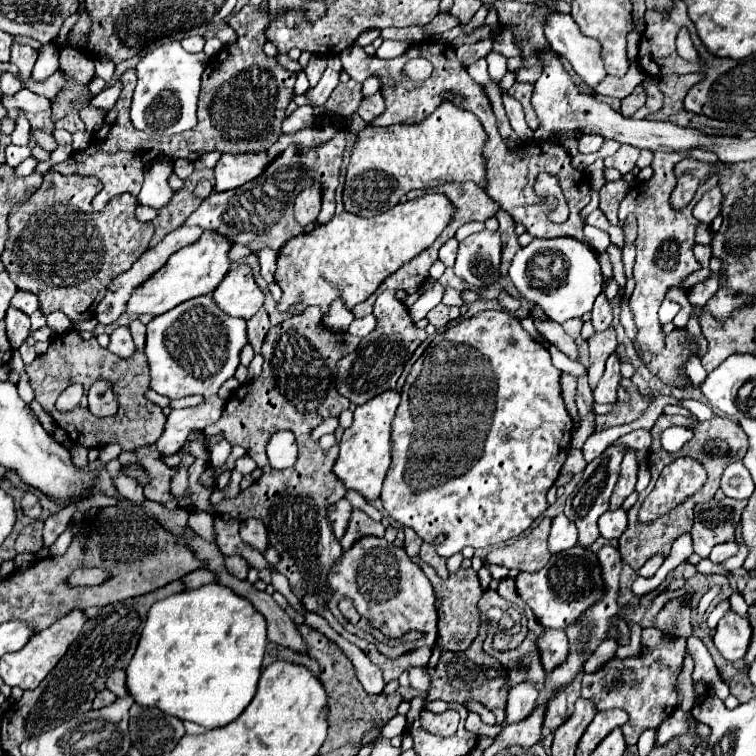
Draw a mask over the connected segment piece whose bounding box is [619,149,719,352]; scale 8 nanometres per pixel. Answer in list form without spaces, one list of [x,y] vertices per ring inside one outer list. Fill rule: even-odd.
[[[691,149],[686,153],[665,153],[653,152],[653,176],[649,180],[649,184],[637,184],[621,202],[619,206],[619,220],[625,222],[625,218],[633,212],[637,216],[639,222],[639,232],[637,232],[637,258],[635,258],[635,268],[633,268],[633,278],[635,278],[635,290],[631,294],[629,306],[635,314],[635,324],[639,328],[639,346],[643,346],[643,350],[651,350],[651,352],[659,352],[663,350],[663,342],[665,342],[665,334],[661,330],[661,322],[657,318],[657,310],[661,306],[661,302],[665,300],[667,290],[671,288],[681,288],[683,280],[693,274],[695,270],[701,270],[701,264],[695,260],[693,256],[693,246],[695,246],[695,228],[697,222],[691,214],[695,202],[698,202],[703,194],[718,184],[719,176],[717,172],[711,174],[707,180],[698,188],[693,196],[693,200],[681,208],[675,210],[671,206],[671,192],[675,188],[677,178],[674,174],[675,165],[685,159],[694,158],[707,164],[717,164],[717,156],[715,154],[702,151],[700,149]]]

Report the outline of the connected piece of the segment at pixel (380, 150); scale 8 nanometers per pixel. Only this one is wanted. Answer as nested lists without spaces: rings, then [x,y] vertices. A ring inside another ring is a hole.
[[[443,102],[435,114],[421,124],[395,124],[379,128],[367,124],[351,148],[345,176],[343,204],[355,216],[375,216],[401,202],[401,198],[417,188],[437,188],[449,182],[471,180],[483,188],[483,126],[471,112]]]

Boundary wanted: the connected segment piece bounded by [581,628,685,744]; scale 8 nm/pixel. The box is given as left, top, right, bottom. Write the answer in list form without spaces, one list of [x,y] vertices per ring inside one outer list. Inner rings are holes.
[[[644,628],[641,634],[641,649],[646,652],[631,660],[611,660],[603,670],[583,676],[583,698],[591,700],[595,710],[623,708],[629,714],[625,728],[621,728],[627,744],[637,744],[641,732],[657,728],[677,708],[677,676],[685,658],[685,638],[669,638],[655,628]],[[629,674],[629,678],[625,678]],[[621,682],[623,686],[615,686]]]

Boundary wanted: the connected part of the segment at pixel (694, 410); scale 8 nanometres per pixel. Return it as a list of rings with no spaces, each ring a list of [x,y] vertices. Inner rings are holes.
[[[680,400],[681,406],[686,408],[691,412],[693,416],[695,416],[699,421],[710,420],[715,416],[715,413],[708,405],[695,401],[695,400]]]

